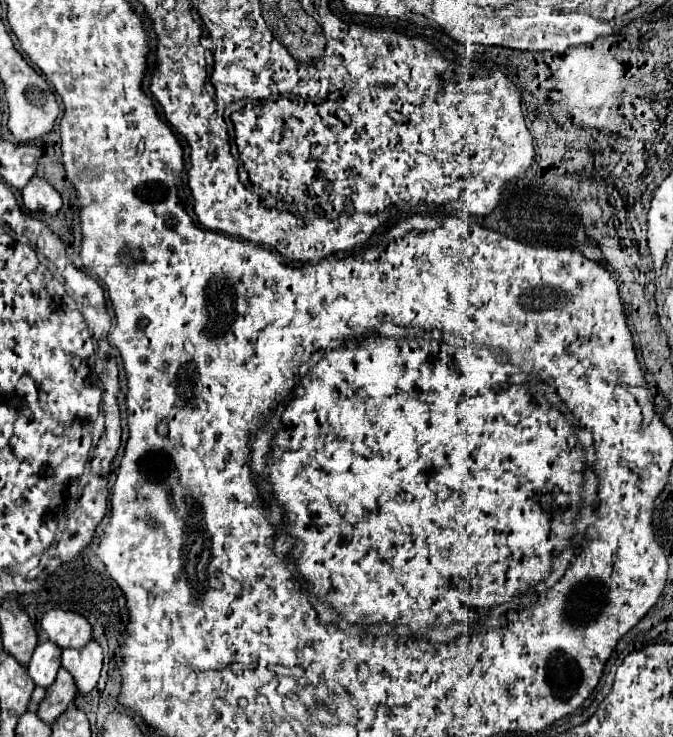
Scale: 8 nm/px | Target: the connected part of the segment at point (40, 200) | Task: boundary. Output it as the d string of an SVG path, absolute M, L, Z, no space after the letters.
M33 176L33 180L29 180L29 184L21 190L21 194L25 208L31 212L55 216L57 210L61 208L59 192L45 178Z

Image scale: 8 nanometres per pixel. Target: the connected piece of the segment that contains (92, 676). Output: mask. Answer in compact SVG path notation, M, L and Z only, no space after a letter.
M91 640L83 650L65 648L61 656L61 666L73 676L79 694L89 694L99 680L99 672L103 666L101 646Z

